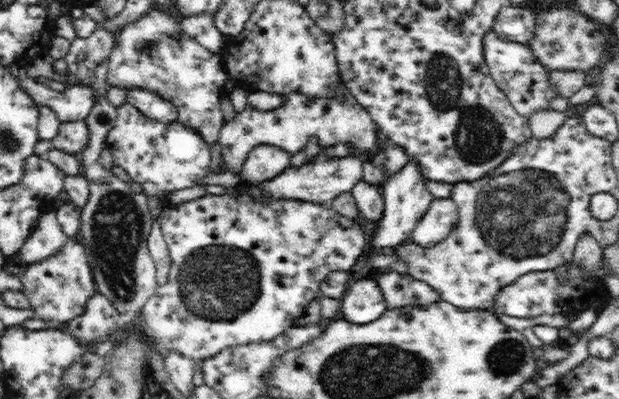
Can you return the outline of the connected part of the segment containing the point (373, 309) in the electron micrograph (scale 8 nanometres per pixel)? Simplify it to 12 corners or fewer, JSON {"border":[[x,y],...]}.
{"border":[[374,276],[355,280],[340,299],[340,317],[355,325],[388,309]]}

